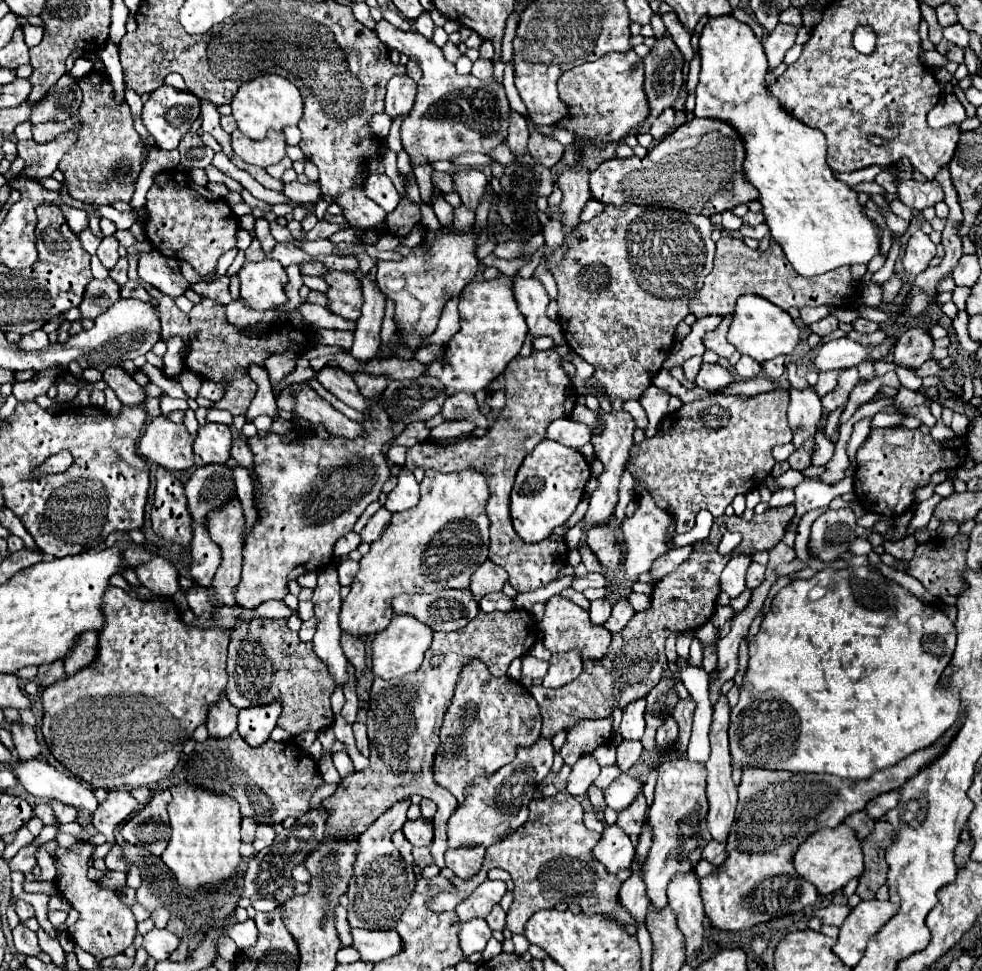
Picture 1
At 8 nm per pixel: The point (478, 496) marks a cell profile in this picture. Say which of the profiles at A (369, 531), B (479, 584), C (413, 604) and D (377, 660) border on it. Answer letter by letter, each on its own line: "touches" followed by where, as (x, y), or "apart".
A: touches (384, 530)
B: touches (474, 572)
C: touches (423, 592)
D: touches (385, 626)

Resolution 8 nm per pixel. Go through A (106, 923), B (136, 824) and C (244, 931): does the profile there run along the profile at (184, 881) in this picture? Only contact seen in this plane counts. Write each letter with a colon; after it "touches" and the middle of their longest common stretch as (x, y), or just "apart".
A: apart
B: touches (168, 820)
C: apart

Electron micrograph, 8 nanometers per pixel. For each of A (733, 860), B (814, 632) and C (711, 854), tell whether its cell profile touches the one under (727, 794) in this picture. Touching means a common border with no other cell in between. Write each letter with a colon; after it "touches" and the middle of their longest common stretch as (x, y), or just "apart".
A: touches (734, 814)
B: touches (728, 739)
C: touches (718, 840)

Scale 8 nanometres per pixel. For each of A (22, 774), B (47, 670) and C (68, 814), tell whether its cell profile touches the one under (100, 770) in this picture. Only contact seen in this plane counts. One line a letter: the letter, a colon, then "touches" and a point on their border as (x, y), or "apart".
A: touches (83, 781)
B: touches (53, 682)
C: apart

